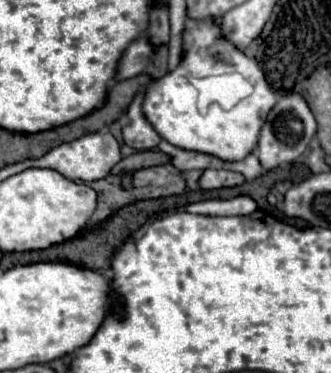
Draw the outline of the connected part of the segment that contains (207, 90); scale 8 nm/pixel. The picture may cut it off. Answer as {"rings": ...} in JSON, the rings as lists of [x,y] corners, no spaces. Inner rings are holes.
{"rings":[[[187,20],[183,46],[185,46],[185,56],[181,64],[175,68],[175,72],[147,86],[143,102],[143,112],[147,120],[159,132],[161,138],[165,138],[177,148],[211,154],[225,162],[245,160],[257,146],[259,132],[263,128],[263,122],[267,120],[267,114],[277,104],[277,92],[267,84],[255,60],[235,50],[225,38],[219,38],[219,28],[215,26],[215,20],[205,20],[205,22]]]}

